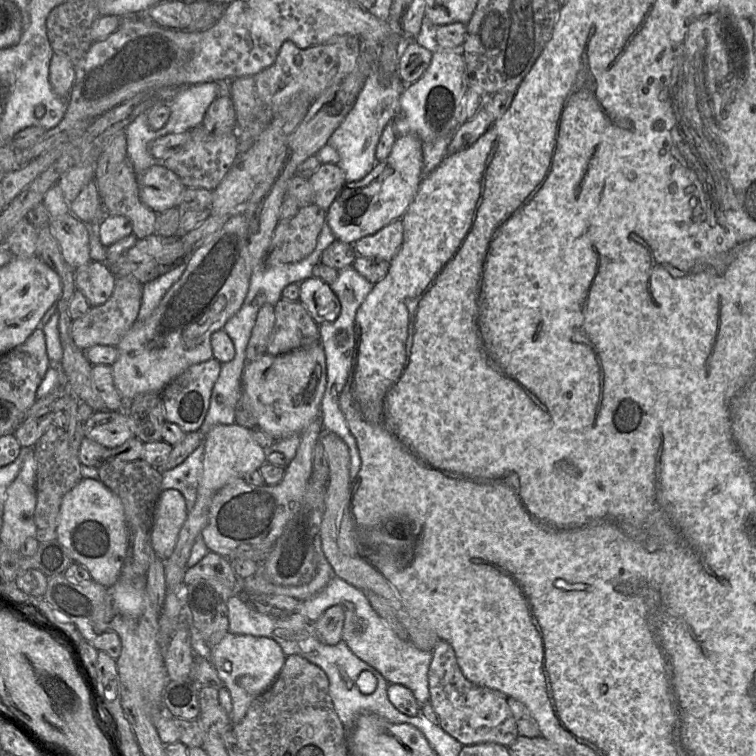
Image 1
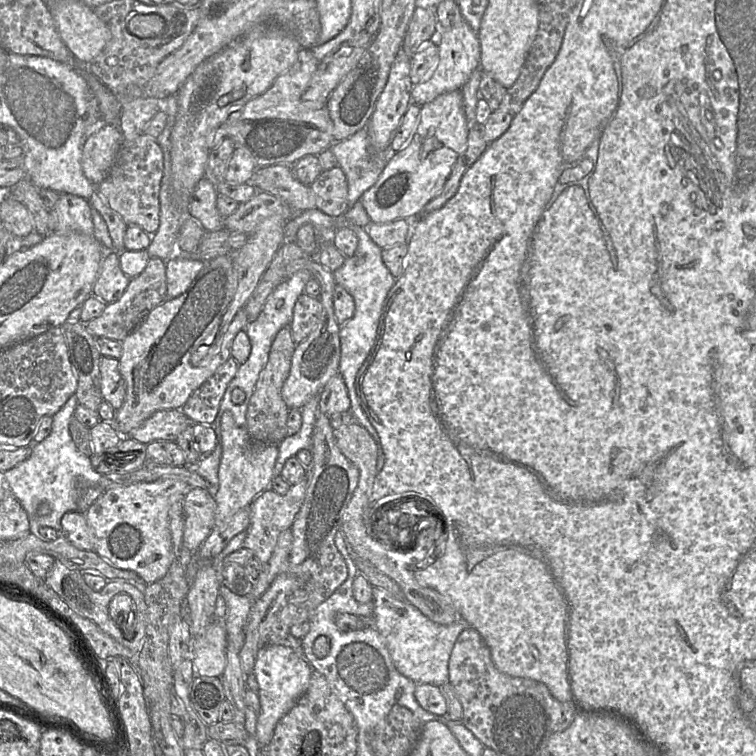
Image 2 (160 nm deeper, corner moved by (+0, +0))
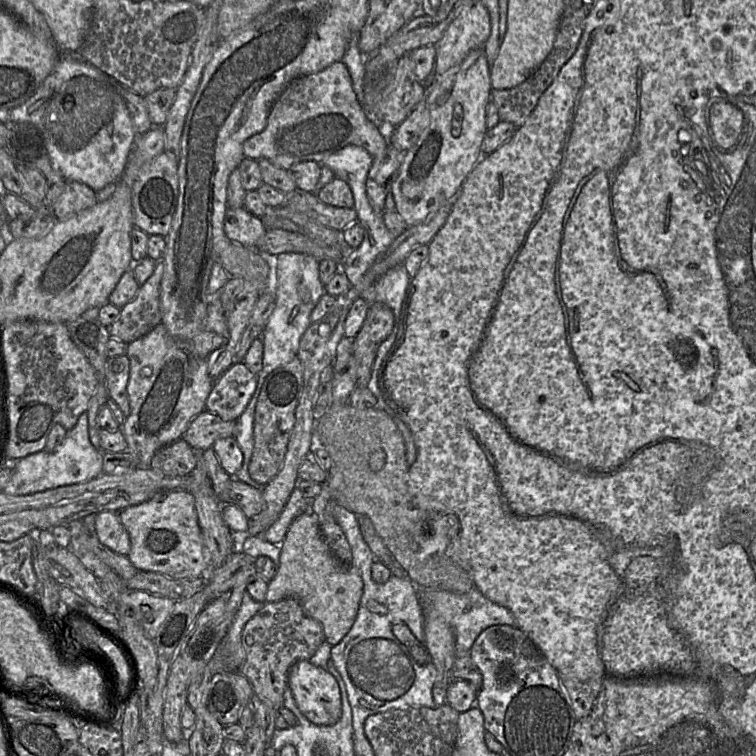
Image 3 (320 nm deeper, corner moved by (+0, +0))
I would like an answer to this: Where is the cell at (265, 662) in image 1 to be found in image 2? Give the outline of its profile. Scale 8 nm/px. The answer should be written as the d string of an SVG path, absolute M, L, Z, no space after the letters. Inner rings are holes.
M285 644L266 645L259 650L252 675L258 685L260 710L257 717L255 733L251 736L259 741L261 747L264 747L271 741L278 721L293 707L297 699L306 691L312 670L312 667L305 658L298 655L294 649Z

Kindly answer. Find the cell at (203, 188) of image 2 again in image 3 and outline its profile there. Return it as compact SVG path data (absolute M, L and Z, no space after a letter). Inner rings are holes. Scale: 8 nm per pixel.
M228 207L224 221L224 232L232 242L256 248L258 241L266 231L267 228L261 217L253 216L244 208Z

